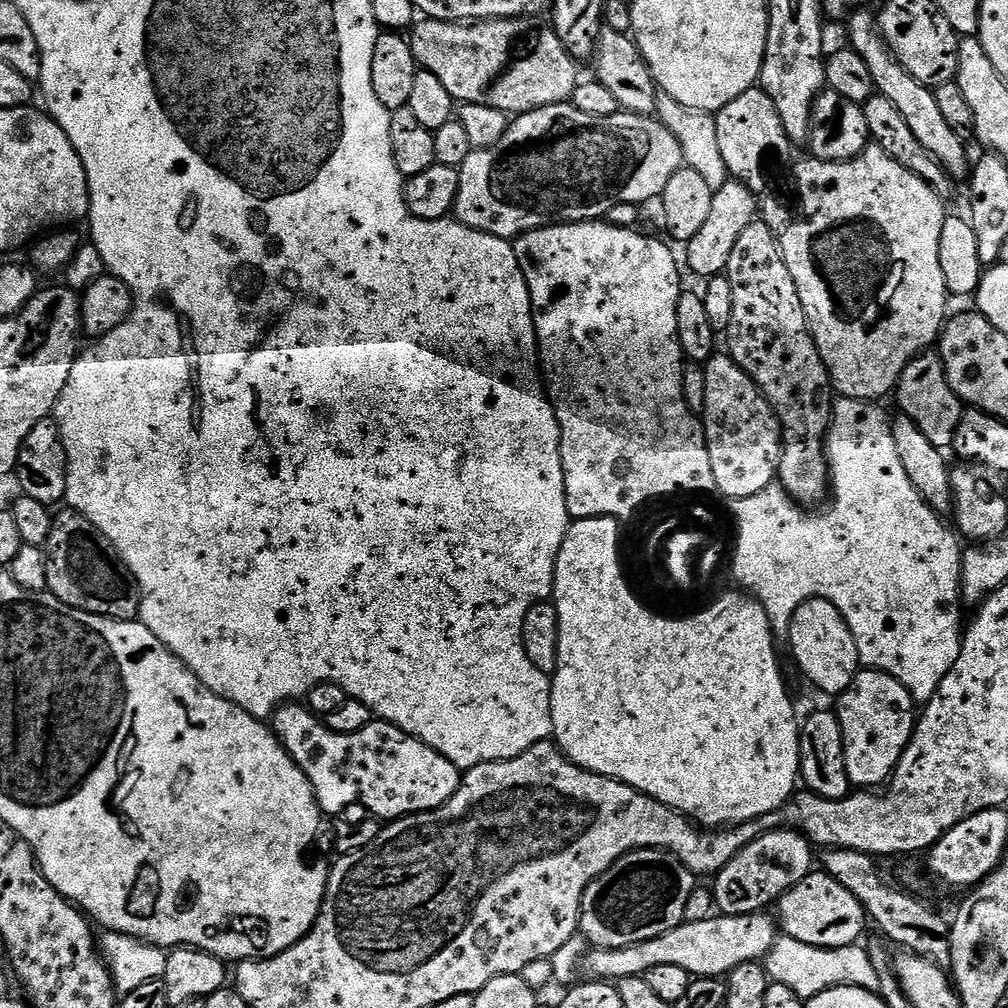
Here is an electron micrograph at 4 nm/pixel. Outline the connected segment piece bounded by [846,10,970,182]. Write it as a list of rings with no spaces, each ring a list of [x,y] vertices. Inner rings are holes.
[[[853,11],[847,17],[846,23],[848,23],[848,36],[852,39],[849,40],[850,47],[864,59],[866,66],[870,66],[870,78],[874,78],[876,92],[890,98],[890,102],[898,106],[898,114],[902,114],[906,126],[914,130],[914,138],[918,138],[918,142],[922,142],[922,146],[930,150],[930,154],[939,162],[942,170],[946,170],[946,174],[952,177],[953,181],[967,181],[970,176],[969,145],[962,138],[958,138],[958,134],[954,134],[954,130],[950,130],[949,124],[944,121],[935,91],[926,87],[922,82],[918,82],[914,74],[907,72],[896,61],[896,57],[892,55],[887,42],[880,34],[877,13],[868,11]]]

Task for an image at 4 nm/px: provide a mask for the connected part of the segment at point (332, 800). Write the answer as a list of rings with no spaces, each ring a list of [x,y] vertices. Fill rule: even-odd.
[[[289,702],[277,708],[270,720],[270,727],[275,732],[280,744],[294,758],[296,765],[306,774],[314,790],[320,811],[325,817],[339,817],[339,812],[361,804],[369,817],[380,822],[401,820],[403,816],[413,816],[415,812],[429,812],[443,804],[458,790],[461,769],[458,769],[438,750],[426,746],[426,742],[415,740],[398,726],[388,724],[376,718],[362,730],[354,734],[338,734],[328,728],[327,723],[303,703]]]

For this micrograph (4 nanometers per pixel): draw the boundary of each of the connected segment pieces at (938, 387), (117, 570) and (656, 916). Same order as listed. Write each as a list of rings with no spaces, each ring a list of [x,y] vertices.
[[[925,351],[908,363],[906,370],[900,375],[900,383],[894,389],[895,396],[897,402],[900,403],[899,411],[909,416],[918,426],[918,430],[922,430],[922,434],[926,434],[926,438],[934,442],[936,448],[941,450],[952,448],[960,425],[962,402],[954,394],[946,378],[944,363],[935,351]]]
[[[65,507],[52,518],[50,538],[44,544],[46,582],[54,598],[74,610],[105,616],[111,620],[135,620],[140,615],[140,587],[130,566],[114,546],[82,514]]]
[[[643,848],[637,852],[626,854],[610,866],[597,880],[590,882],[580,907],[579,931],[588,939],[589,945],[597,948],[621,948],[634,946],[634,942],[646,942],[646,938],[658,938],[658,934],[666,934],[666,930],[674,930],[674,926],[684,923],[686,902],[690,894],[698,887],[698,877],[678,858],[668,852],[660,852],[657,848]]]

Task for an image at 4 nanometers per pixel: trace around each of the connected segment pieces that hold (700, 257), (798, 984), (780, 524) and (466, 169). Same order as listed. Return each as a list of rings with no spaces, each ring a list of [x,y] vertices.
[[[731,178],[722,187],[713,191],[710,214],[702,230],[698,230],[698,234],[694,234],[694,238],[686,242],[688,268],[694,275],[711,278],[727,273],[730,253],[738,243],[738,237],[742,235],[742,230],[746,230],[746,226],[750,226],[752,221],[757,219],[756,200],[757,193],[750,191],[742,181]]]
[[[781,935],[766,957],[768,979],[773,984],[781,984],[794,990],[794,994],[798,994],[805,1002],[831,988],[875,989],[876,971],[872,965],[872,957],[867,947],[860,947],[859,943],[855,943],[841,948],[819,948],[806,946],[806,942],[798,942],[798,938]]]
[[[837,399],[832,405],[832,425],[828,428],[826,455],[828,458],[828,474],[830,477],[830,499],[826,506],[819,510],[805,510],[797,504],[783,488],[773,486],[754,494],[750,498],[731,501],[732,516],[736,519],[736,553],[732,556],[732,576],[741,584],[745,593],[751,594],[766,610],[768,621],[772,627],[773,637],[780,638],[786,632],[786,614],[798,610],[807,600],[825,600],[842,614],[846,626],[850,626],[850,634],[854,634],[854,646],[858,646],[858,658],[864,668],[873,668],[875,672],[890,674],[911,694],[917,702],[927,702],[938,690],[942,678],[950,674],[954,662],[958,662],[962,624],[960,628],[960,561],[962,559],[962,540],[951,527],[943,524],[941,513],[935,512],[930,505],[914,490],[914,482],[910,482],[902,461],[898,458],[898,449],[894,446],[892,420],[875,403],[867,400]]]
[[[570,102],[555,104],[554,106],[542,106],[538,110],[519,113],[509,123],[502,138],[498,138],[498,142],[494,142],[494,146],[477,148],[468,155],[466,162],[462,162],[459,169],[460,181],[458,182],[458,198],[456,199],[454,216],[467,228],[473,228],[479,232],[485,232],[512,242],[517,236],[545,228],[551,224],[577,224],[583,220],[599,220],[607,217],[608,212],[614,210],[614,206],[619,204],[644,206],[647,200],[652,200],[655,196],[656,199],[663,197],[666,182],[670,182],[670,178],[674,178],[678,169],[683,167],[685,167],[684,155],[682,154],[682,146],[678,146],[678,138],[674,138],[674,134],[670,134],[670,130],[666,130],[666,126],[652,116],[639,116],[633,112],[621,110],[612,116],[598,118],[594,114],[582,114],[582,110],[578,110]]]

